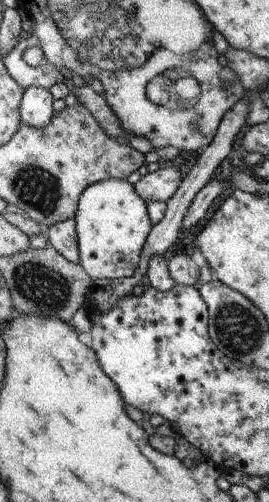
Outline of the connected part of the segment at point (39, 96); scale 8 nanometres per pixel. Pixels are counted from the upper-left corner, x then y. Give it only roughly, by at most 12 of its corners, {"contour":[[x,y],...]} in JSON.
{"contour":[[27,87],[19,106],[24,123],[46,126],[55,113],[49,89]]}

